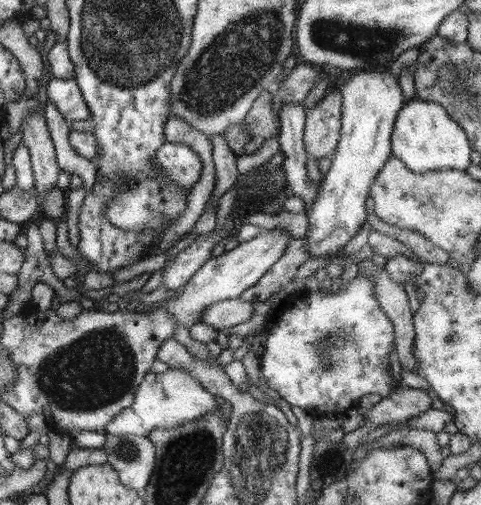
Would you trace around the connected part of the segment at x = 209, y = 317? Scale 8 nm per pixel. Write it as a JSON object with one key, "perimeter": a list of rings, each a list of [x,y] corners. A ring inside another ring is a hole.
{"perimeter":[[[227,298],[203,310],[200,321],[217,330],[227,330],[251,319],[255,305],[239,298]]]}

